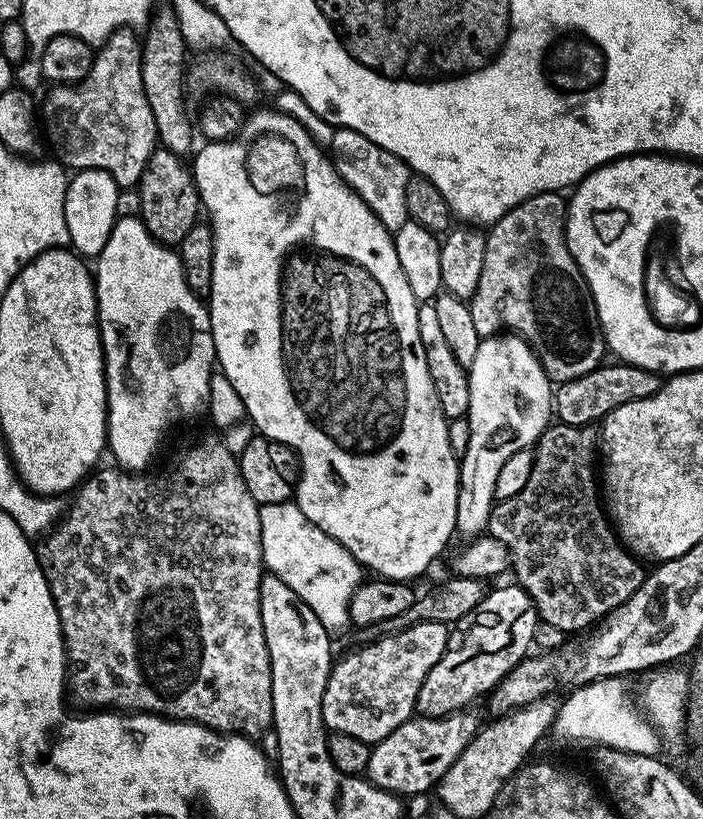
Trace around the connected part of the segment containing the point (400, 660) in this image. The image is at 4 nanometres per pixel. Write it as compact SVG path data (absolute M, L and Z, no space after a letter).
M422 622L415 624L400 633L382 636L372 643L357 647L357 652L335 661L332 673L326 682L326 694L322 694L322 718L324 727L329 733L341 732L350 734L350 738L358 738L369 746L379 743L391 731L397 730L404 722L411 719L416 712L416 699L422 682L426 682L426 674L434 670L434 662L442 658L448 649L450 628L447 624L438 622Z

